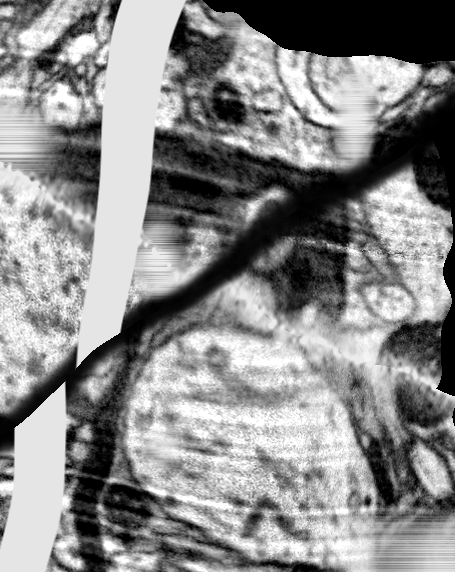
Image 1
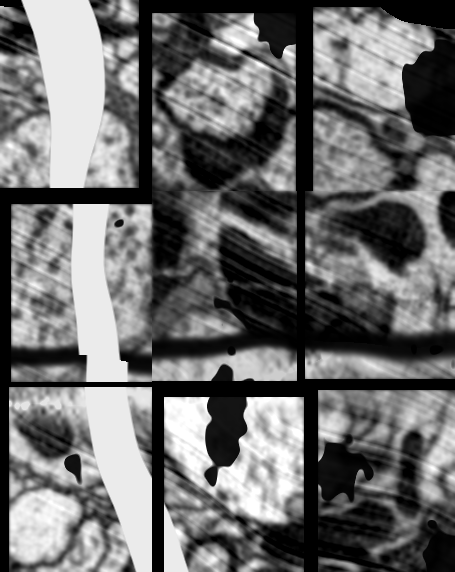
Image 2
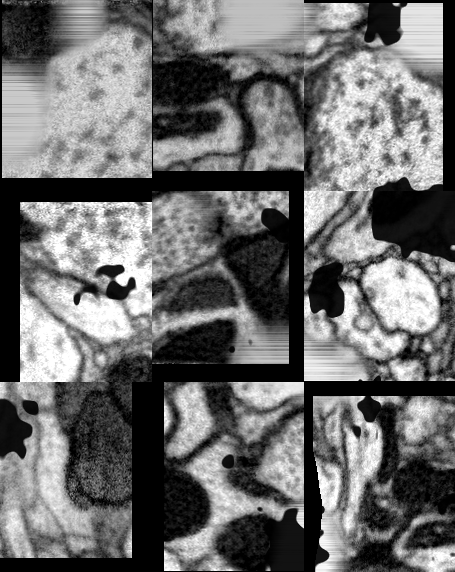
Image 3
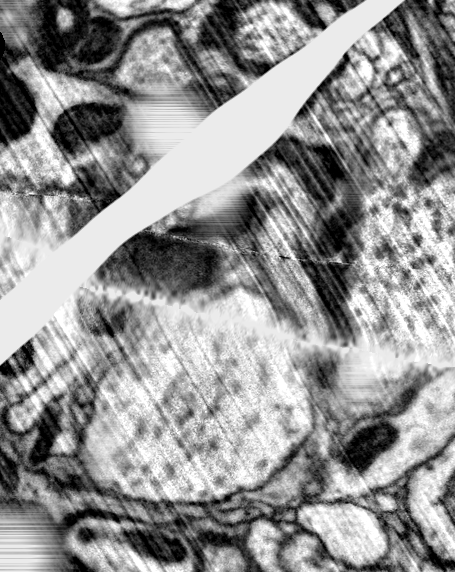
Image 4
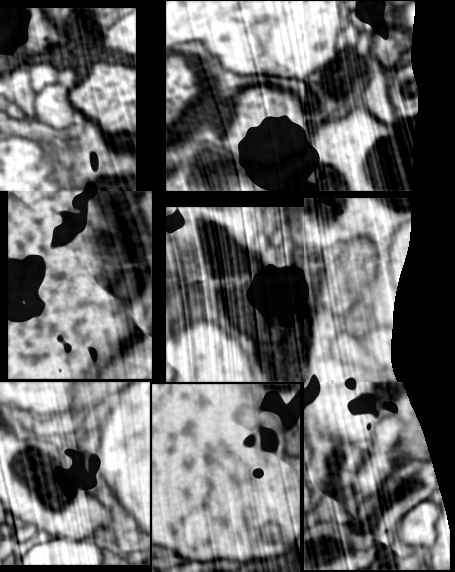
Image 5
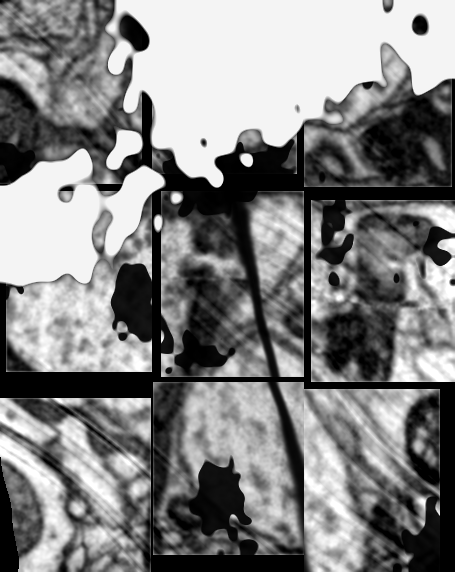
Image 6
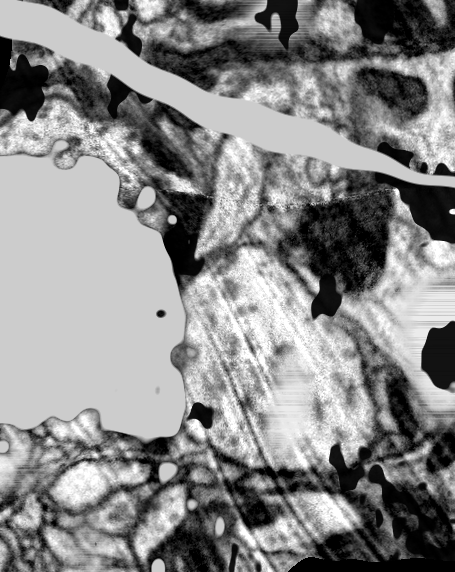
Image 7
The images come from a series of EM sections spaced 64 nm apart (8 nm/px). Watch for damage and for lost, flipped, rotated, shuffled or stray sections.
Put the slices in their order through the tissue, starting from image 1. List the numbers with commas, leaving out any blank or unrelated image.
1, 6, 7, 4, 5, 2, 3

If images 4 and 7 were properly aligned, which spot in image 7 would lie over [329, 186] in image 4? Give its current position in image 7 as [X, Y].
[177, 120]

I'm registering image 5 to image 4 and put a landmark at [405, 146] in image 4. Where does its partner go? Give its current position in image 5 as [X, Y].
[8, 170]

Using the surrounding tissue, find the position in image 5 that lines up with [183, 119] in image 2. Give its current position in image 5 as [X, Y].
[96, 119]

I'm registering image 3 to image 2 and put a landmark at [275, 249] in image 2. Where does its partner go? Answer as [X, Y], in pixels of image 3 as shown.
[177, 327]

